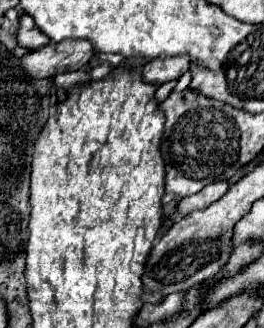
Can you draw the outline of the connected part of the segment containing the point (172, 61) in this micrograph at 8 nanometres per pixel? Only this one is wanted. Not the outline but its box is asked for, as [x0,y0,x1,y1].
[142,55,190,85]

